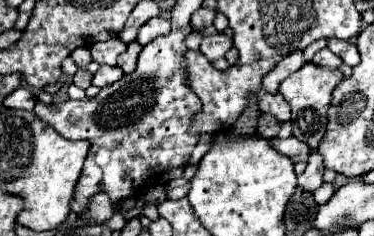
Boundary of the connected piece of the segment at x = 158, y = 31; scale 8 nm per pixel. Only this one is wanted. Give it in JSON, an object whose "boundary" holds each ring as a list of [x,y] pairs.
{"boundary":[[[157,16],[157,18],[151,18],[151,20],[147,20],[141,28],[139,28],[139,34],[137,34],[137,42],[139,44],[149,44],[151,40],[155,40],[157,36],[163,36],[163,34],[167,34],[167,30],[169,30],[171,26],[169,26],[169,20],[165,20],[165,18],[161,18],[161,16]]]}

